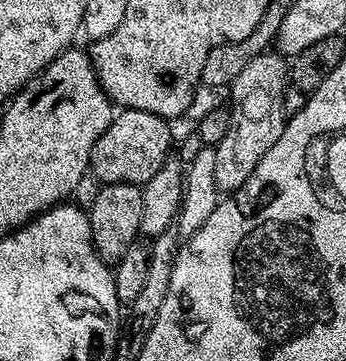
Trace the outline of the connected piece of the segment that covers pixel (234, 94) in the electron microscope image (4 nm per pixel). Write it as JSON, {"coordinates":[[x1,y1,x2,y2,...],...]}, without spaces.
{"coordinates":[[273,51,265,52,252,58,229,88,233,105,228,108,231,126,223,141,219,141,215,148,215,185,218,192,238,191,243,181,251,177,255,165,263,161,263,153,267,153,267,149,271,149,271,145,279,141,287,122,283,111,283,97,288,68,284,56]]}

